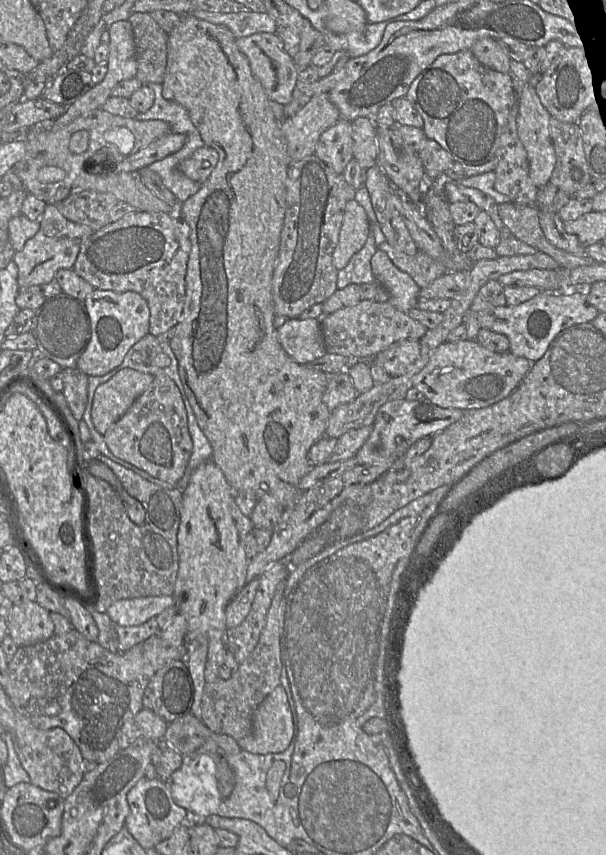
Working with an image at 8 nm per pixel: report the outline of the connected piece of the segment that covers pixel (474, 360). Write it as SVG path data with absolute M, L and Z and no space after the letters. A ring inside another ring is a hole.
M476 340L444 342L432 352L426 366L412 377L412 383L427 399L440 407L463 410L484 408L508 397L533 363L511 352L493 352Z

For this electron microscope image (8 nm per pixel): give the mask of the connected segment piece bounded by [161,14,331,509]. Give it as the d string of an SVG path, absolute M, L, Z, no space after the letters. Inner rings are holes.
M181 15L180 23L168 35L168 55L162 96L166 100L183 106L189 114L192 124L198 130L206 146L216 150L218 161L199 190L183 203L178 204L176 214L186 222L189 228L191 249L185 275L185 303L181 319L174 326L173 338L169 345L178 361L178 372L195 414L197 423L212 447L212 461L221 469L233 491L250 491L258 500L269 504L279 504L284 509L296 504L302 491L299 481L311 469L307 462L307 452L311 446L325 436L331 410L322 402L329 376L324 372L296 363L282 348L273 325L275 318L272 297L272 278L280 247L280 236L286 211L286 179L289 167L287 143L282 134L280 123L276 120L261 83L253 76L247 57L238 49L233 33L223 25L200 20L193 15Z

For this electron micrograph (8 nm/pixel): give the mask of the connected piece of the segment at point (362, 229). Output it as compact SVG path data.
M352 199L347 202L338 244L333 252L333 264L342 270L354 254L365 245L370 222L363 207Z

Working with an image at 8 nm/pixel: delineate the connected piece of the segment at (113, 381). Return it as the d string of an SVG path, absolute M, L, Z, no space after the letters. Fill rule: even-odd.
M132 368L120 370L107 382L99 385L92 404L92 421L104 435L151 385L154 376Z

